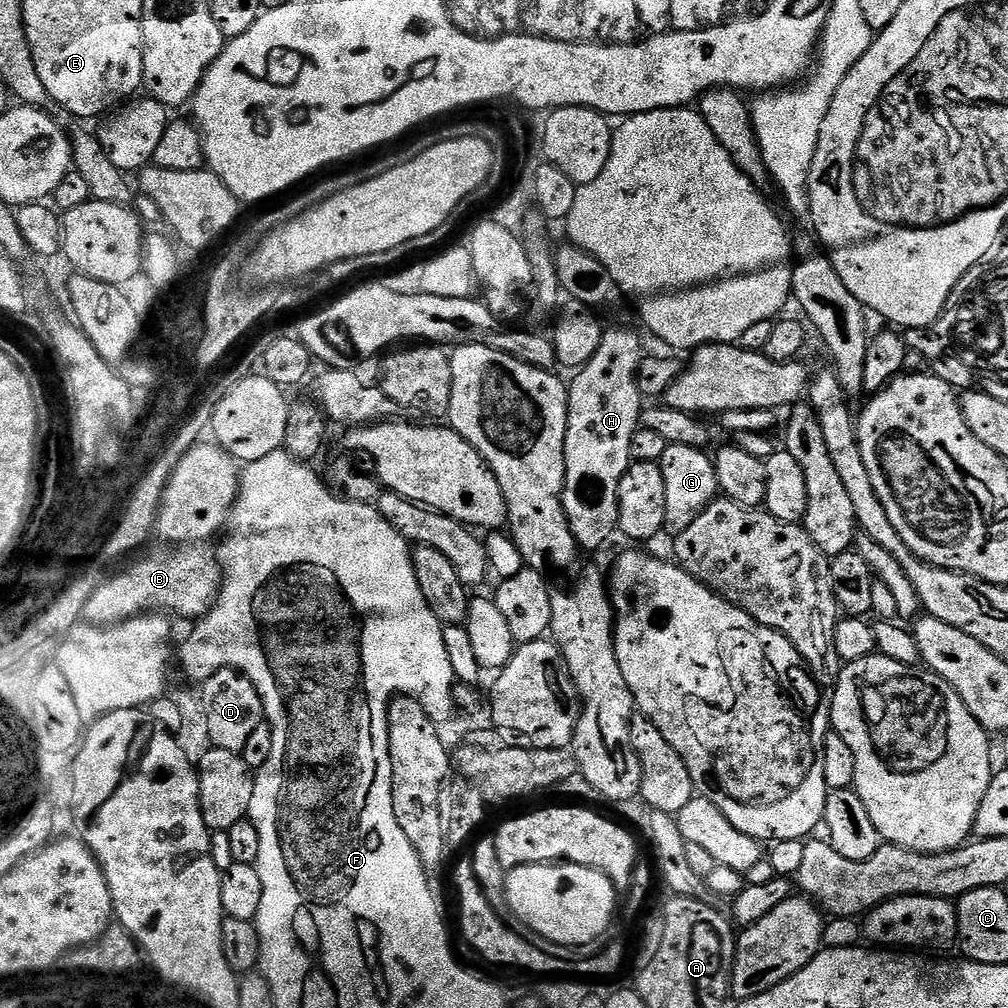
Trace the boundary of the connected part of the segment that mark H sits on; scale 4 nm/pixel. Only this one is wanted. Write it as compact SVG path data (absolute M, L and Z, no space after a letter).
M609 327L602 342L598 342L594 358L568 384L564 513L570 534L574 534L585 553L598 551L612 535L617 535L620 527L618 490L626 470L634 463L630 438L634 438L640 427L642 411L636 375L645 356L644 344L634 329Z

